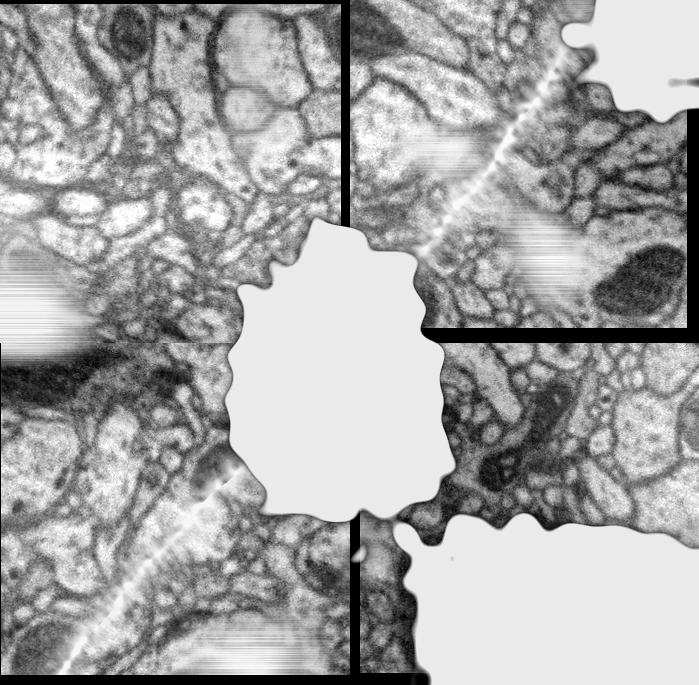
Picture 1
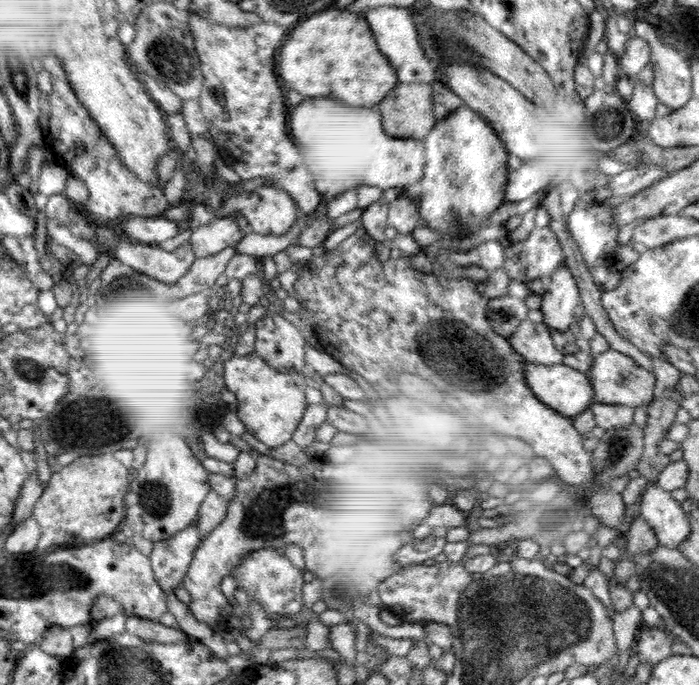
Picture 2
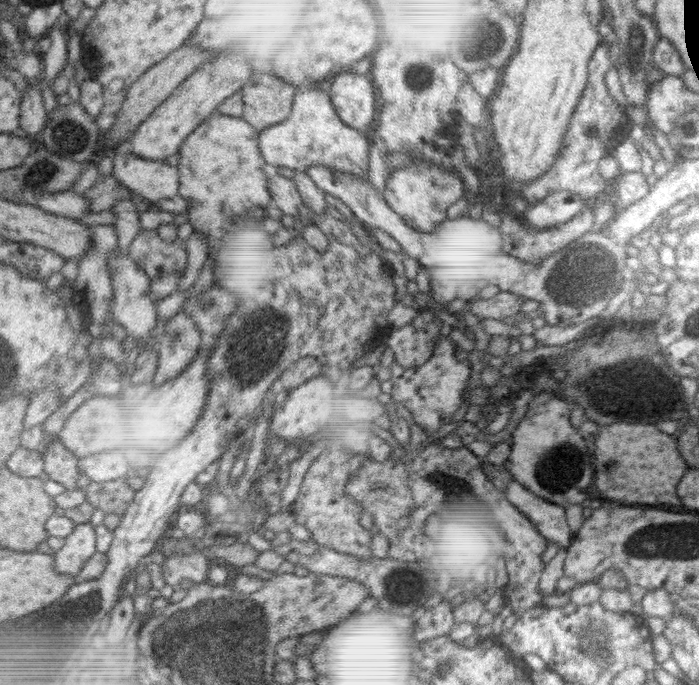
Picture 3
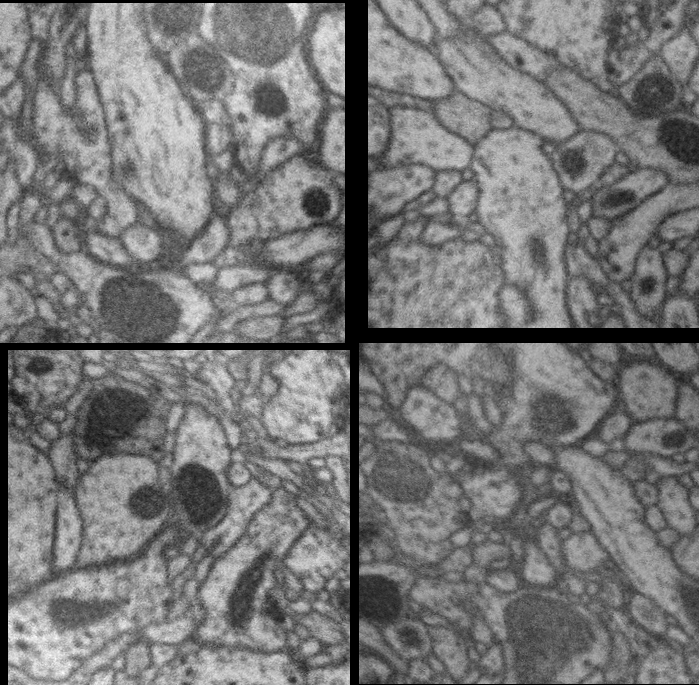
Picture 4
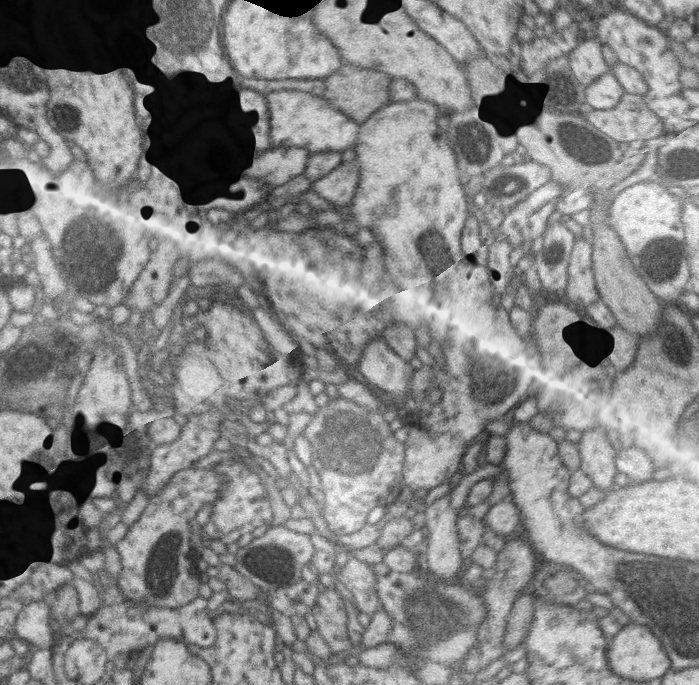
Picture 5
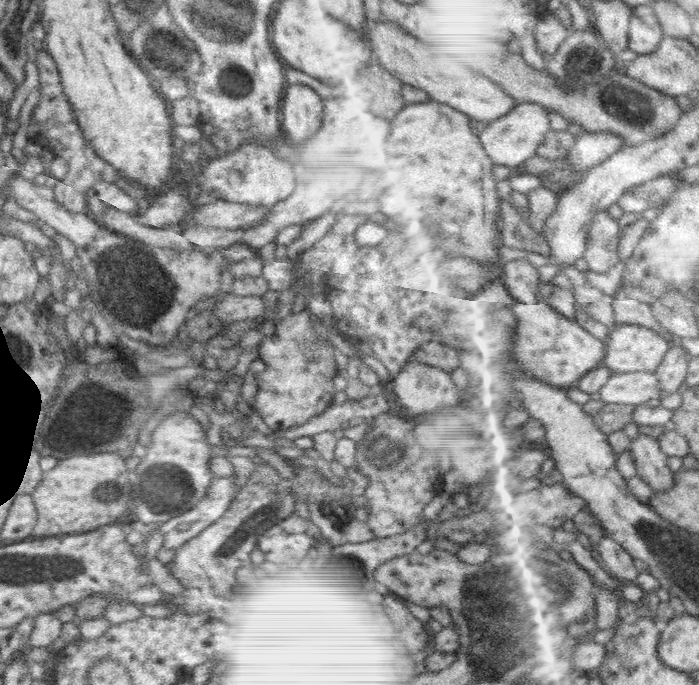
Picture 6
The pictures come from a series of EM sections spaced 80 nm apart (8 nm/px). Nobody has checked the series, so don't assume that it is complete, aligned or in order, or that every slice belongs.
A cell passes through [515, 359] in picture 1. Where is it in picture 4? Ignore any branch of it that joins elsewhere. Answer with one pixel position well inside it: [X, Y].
[521, 202]

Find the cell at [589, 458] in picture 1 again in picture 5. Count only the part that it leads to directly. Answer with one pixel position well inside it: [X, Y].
[598, 458]

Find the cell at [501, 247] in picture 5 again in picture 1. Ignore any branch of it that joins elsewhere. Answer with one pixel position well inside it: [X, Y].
[472, 302]

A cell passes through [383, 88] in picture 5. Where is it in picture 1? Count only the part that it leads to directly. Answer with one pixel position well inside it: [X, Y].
[327, 116]

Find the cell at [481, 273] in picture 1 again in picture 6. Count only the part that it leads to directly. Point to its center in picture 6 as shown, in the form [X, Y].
[692, 139]

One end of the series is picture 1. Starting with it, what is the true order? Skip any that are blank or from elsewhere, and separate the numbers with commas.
1, 2, 3, 6, 4, 5

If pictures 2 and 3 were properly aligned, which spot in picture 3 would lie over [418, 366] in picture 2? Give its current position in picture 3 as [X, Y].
[298, 349]

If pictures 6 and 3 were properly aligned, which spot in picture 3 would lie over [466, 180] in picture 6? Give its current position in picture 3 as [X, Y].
[207, 204]

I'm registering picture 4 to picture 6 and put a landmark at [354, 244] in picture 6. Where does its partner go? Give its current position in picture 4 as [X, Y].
[427, 242]

